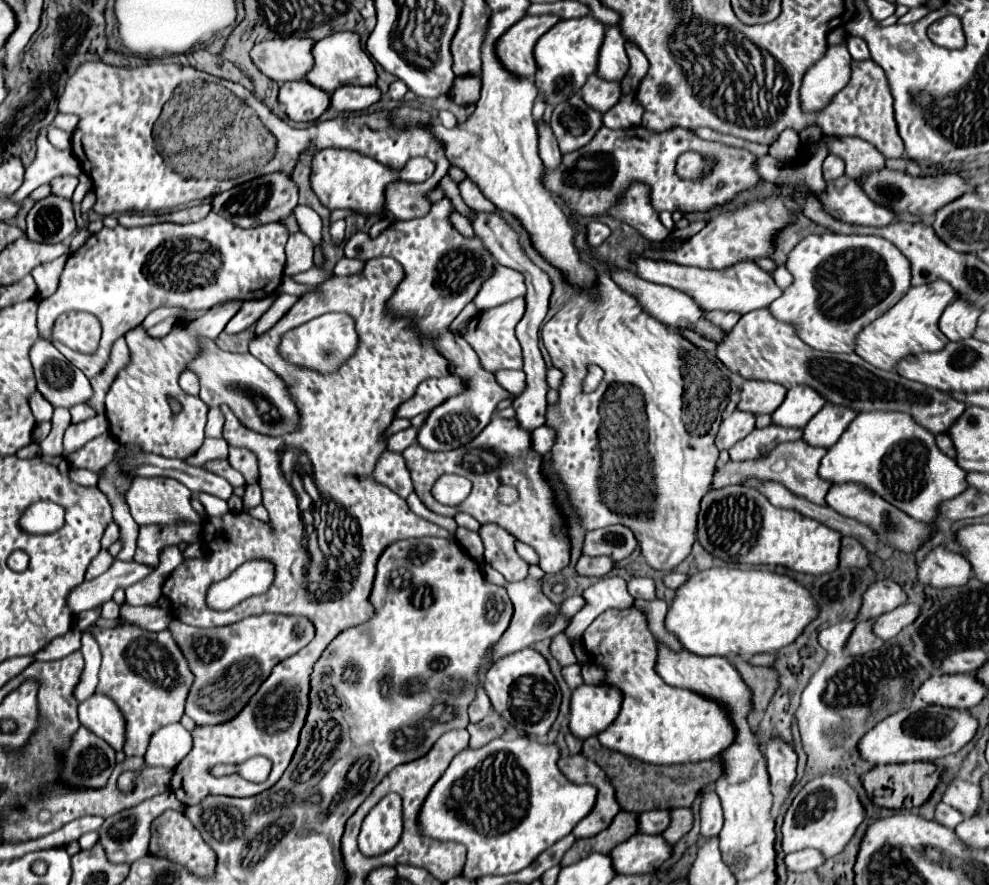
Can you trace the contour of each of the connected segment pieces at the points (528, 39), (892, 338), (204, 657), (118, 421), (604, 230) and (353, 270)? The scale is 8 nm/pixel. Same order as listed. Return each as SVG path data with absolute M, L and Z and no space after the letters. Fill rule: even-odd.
M526 15L516 25L512 25L512 29L508 29L496 43L496 51L504 67L512 73L518 73L520 77L534 77L534 45L558 21L560 17L552 15Z
M932 281L928 285L912 287L908 295L902 297L888 313L880 319L870 323L856 341L856 355L864 361L872 363L878 369L894 371L896 363L908 355L926 353L926 351L940 351L948 345L948 339L938 329L938 321L946 309L946 305L956 297L956 291L946 281Z
M274 613L254 615L216 629L198 629L172 619L168 629L182 653L188 657L190 669L196 677L188 695L185 715L197 725L216 725L234 719L252 697L252 663L260 663L260 681L264 681L276 663L298 653L314 637L314 625L310 619L300 615L282 617Z
M228 301L226 303L221 303L215 305L200 319L184 325L184 331L172 331L168 333L166 337L162 339L157 339L150 337L146 333L144 327L136 327L132 331L128 331L124 335L128 347L130 347L130 363L128 367L124 367L116 381L112 383L110 387L110 395L106 397L106 419L110 423L110 429L108 433L112 437L116 437L122 445L132 445L132 447L138 447L140 451L144 453L156 453L156 455L162 455L162 457L172 458L172 459L186 459L202 446L205 433L204 428L206 425L206 413L208 413L208 407L205 403L202 403L200 399L196 397L190 397L186 395L180 385L178 385L178 375L188 367L190 363L197 355L197 353L202 349L202 343L200 339L202 337L209 337L215 340L217 336L224 330L225 325L241 308L242 301ZM168 399L176 399L182 409L180 413L174 415L174 411L170 409L170 403Z
M590 221L586 225L586 243L592 247L598 247L604 243L604 239L610 235L610 229L600 221Z
M342 257L336 267L334 267L334 275L356 275L356 273L362 273L366 261L364 259L348 259L348 257Z

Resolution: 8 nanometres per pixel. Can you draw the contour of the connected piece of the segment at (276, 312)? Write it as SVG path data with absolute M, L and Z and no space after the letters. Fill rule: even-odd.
M280 295L274 303L272 303L272 307L258 319L258 323L256 323L256 329L254 329L254 335L262 335L262 333L266 333L266 331L270 331L290 309L292 309L292 305L298 301L298 297L286 297L286 295Z

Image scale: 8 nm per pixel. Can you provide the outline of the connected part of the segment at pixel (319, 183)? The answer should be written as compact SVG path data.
M320 149L312 157L310 185L324 207L332 209L352 209L356 213L384 213L384 189L388 183L402 179L410 183L426 181L434 173L434 163L424 157L410 159L402 171L392 171L382 163L364 157L362 153L350 149Z

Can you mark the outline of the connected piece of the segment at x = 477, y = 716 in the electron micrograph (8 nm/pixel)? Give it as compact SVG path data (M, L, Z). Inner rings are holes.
M478 689L478 695L476 695L476 701L470 705L468 713L470 713L470 721L472 723L480 723L490 711L490 699L488 695L484 693L484 689Z

